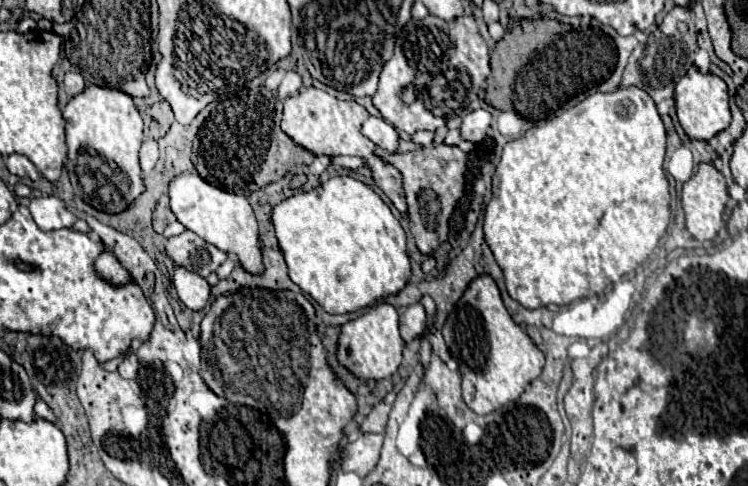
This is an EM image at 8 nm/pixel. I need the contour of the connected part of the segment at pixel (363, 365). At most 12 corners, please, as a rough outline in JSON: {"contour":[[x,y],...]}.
{"contour":[[370,307],[342,325],[336,359],[364,381],[402,361],[396,309]]}

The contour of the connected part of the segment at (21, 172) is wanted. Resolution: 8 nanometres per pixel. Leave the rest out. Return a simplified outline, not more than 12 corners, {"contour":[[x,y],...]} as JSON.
{"contour":[[8,155],[8,171],[32,181],[40,179],[34,163],[24,155]]}

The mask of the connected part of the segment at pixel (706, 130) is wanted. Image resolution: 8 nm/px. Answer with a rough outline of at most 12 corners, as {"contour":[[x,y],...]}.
{"contour":[[696,67],[678,81],[678,121],[710,141],[732,121],[726,83]]}

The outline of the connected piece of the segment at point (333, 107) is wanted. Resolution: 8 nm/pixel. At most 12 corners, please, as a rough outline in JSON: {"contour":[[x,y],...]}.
{"contour":[[316,87],[284,101],[282,131],[314,155],[364,159],[406,213],[400,171],[362,135],[368,111]]}

